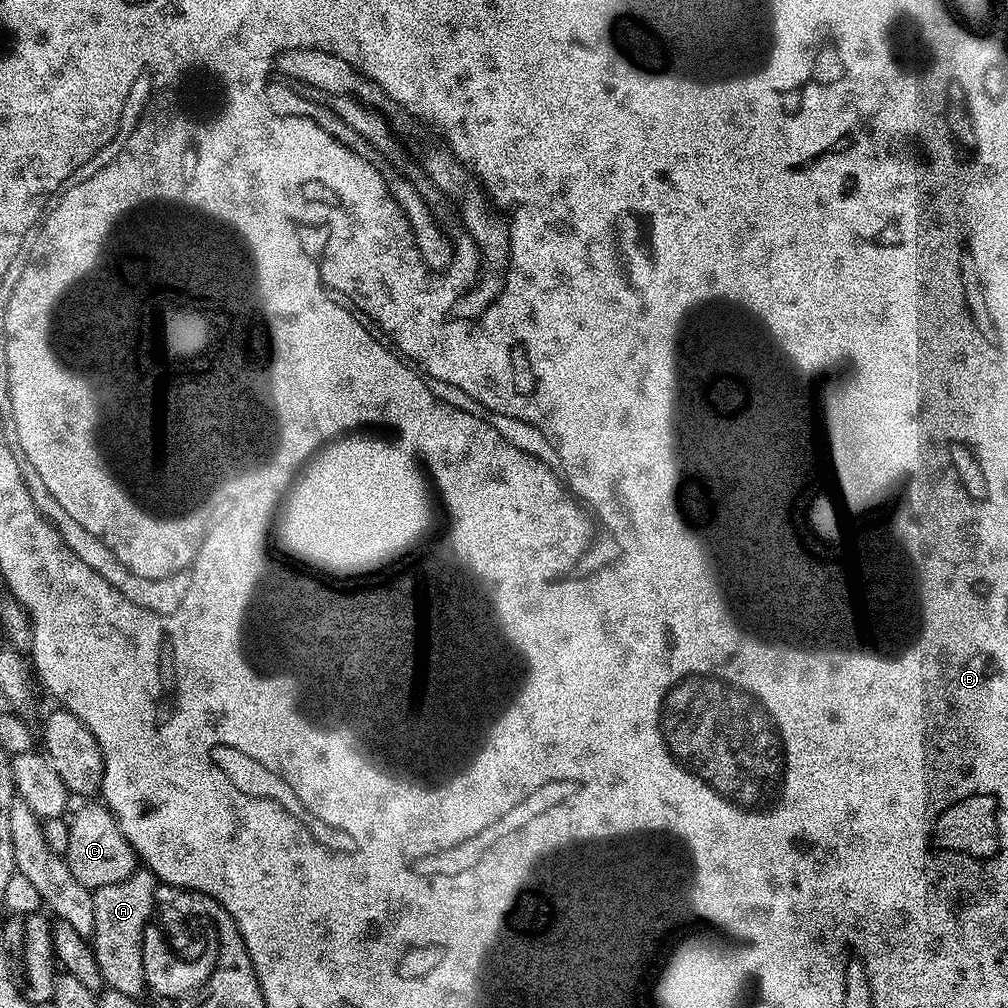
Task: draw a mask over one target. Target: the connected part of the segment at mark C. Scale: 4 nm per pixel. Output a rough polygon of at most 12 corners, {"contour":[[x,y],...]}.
{"contour":[[109,808],[71,813],[70,874],[89,890],[138,868]]}

